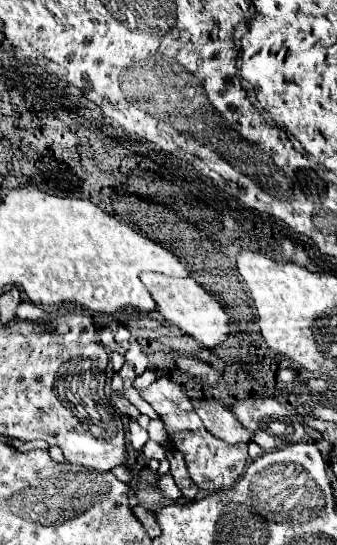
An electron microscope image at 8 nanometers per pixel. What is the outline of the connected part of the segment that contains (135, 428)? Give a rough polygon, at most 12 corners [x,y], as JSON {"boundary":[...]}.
{"boundary":[[137,421],[129,423],[129,441],[135,451],[145,445],[147,431]]}

